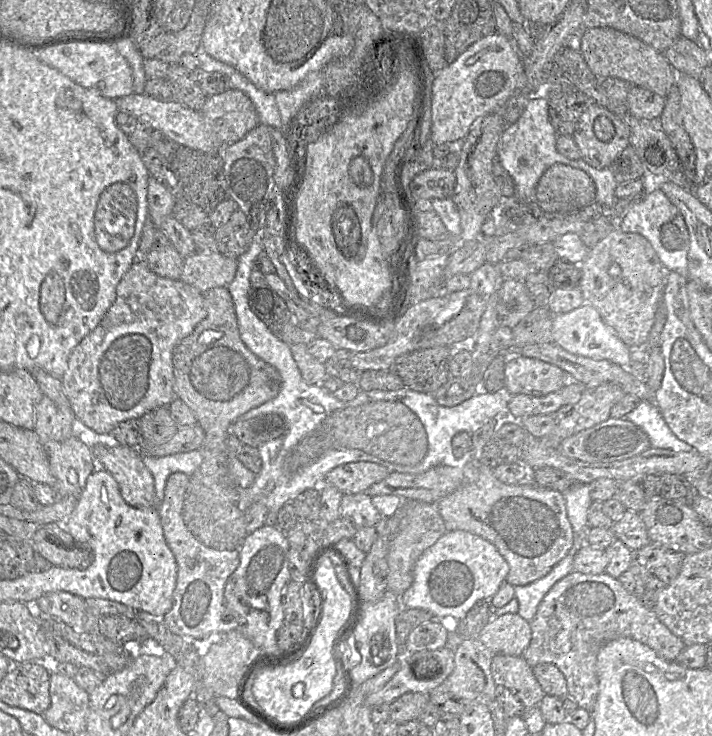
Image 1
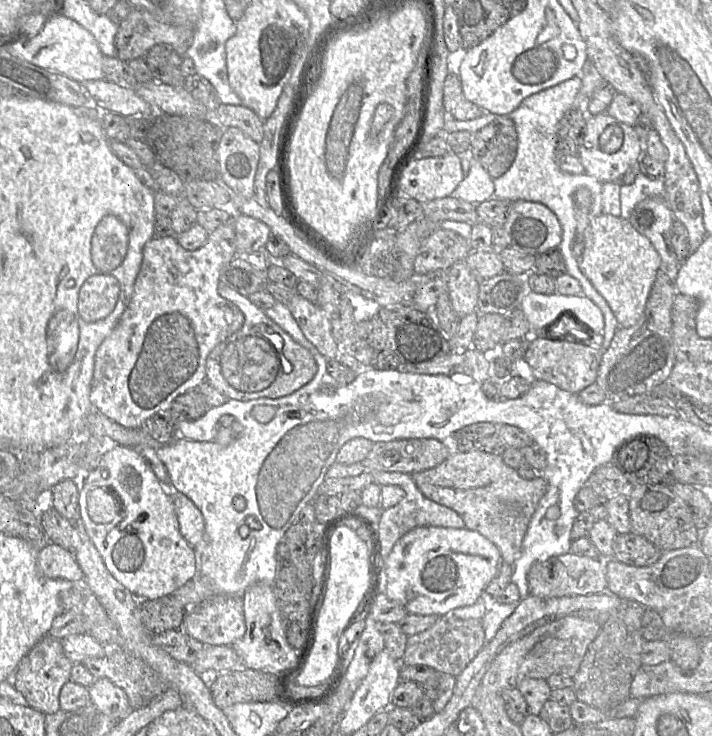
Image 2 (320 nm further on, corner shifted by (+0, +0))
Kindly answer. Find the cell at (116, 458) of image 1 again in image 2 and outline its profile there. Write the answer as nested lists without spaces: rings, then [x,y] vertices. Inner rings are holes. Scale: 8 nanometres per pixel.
[[[171,490],[171,498],[182,536],[195,547],[203,540],[205,522],[201,511],[187,496]]]

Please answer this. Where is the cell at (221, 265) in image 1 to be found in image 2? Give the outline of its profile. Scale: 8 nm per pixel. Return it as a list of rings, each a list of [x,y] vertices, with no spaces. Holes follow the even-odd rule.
[[[234,214],[233,224],[236,232],[237,256],[247,256],[251,252],[264,249],[272,235],[267,224],[248,215]]]

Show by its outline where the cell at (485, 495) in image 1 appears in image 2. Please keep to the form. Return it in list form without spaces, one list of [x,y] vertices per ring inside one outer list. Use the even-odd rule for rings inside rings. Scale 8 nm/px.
[[[479,449],[466,453],[451,452],[436,467],[409,475],[426,498],[457,512],[465,528],[480,533],[495,544],[502,561],[510,565],[520,556],[530,519],[548,488],[541,475],[523,479],[517,470],[504,463],[502,456]]]

